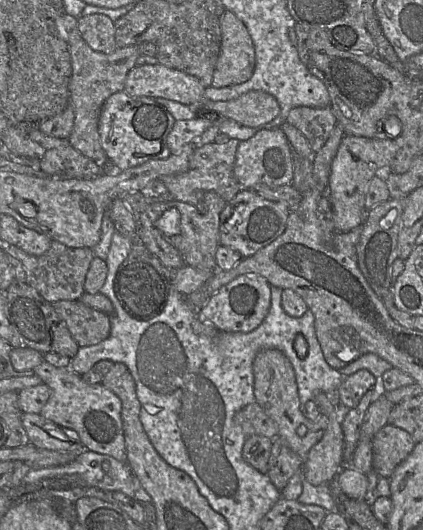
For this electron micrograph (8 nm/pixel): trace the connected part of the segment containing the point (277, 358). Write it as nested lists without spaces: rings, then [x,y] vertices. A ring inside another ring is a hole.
[[[277,349],[260,351],[253,361],[254,395],[256,402],[264,412],[276,423],[277,436],[304,461],[309,450],[320,441],[328,425],[324,414],[316,420],[309,420],[301,411],[301,403],[293,367],[288,358]]]

